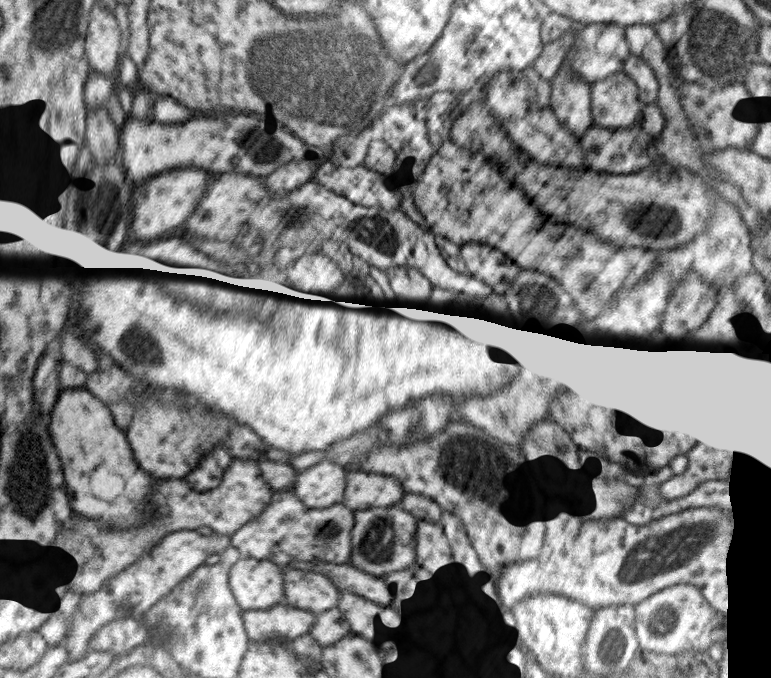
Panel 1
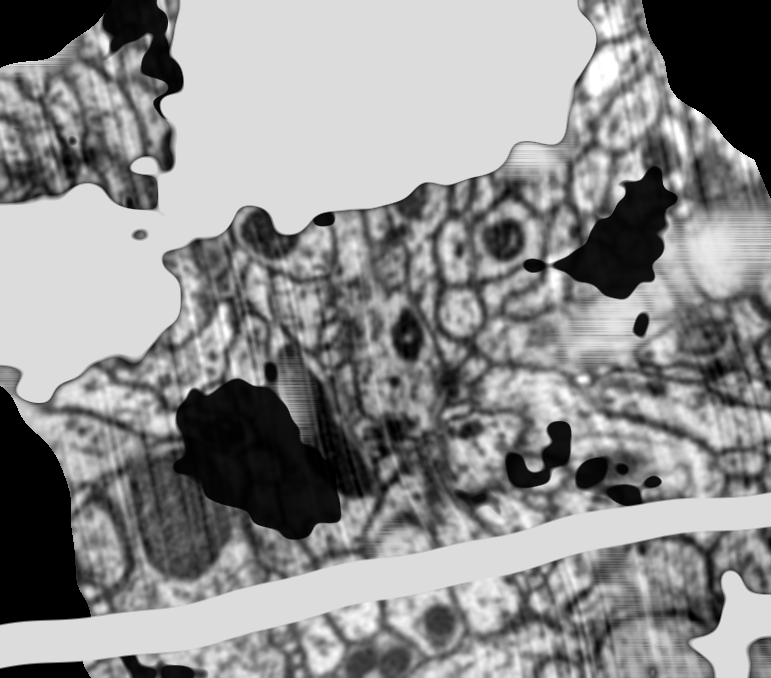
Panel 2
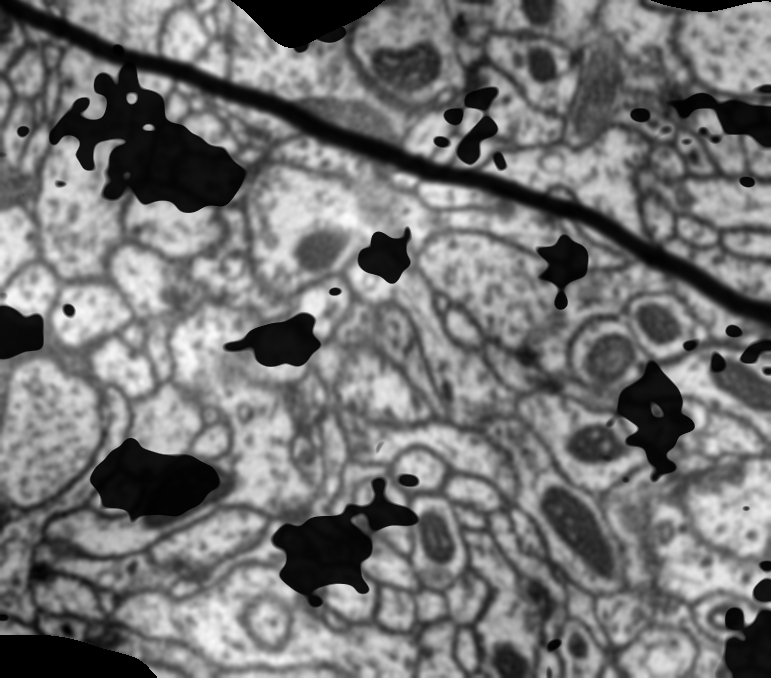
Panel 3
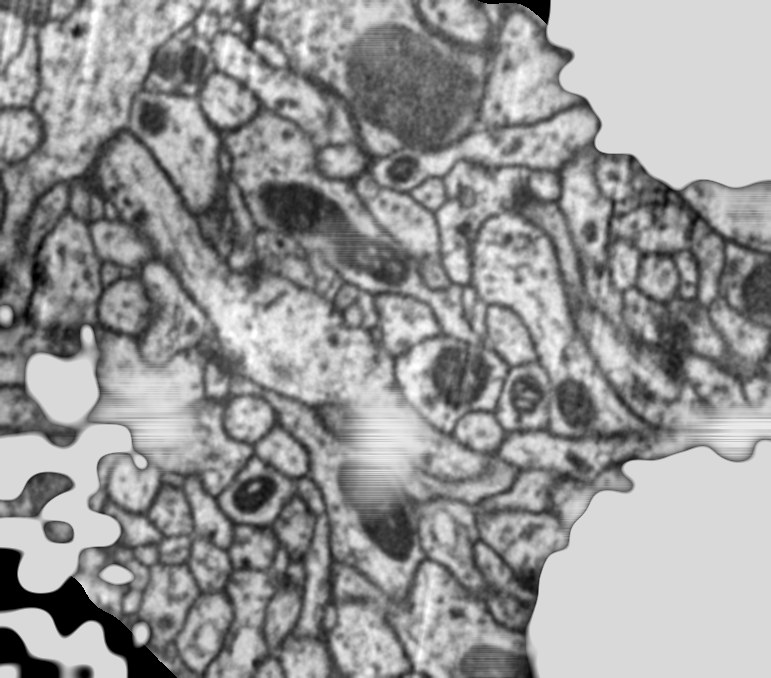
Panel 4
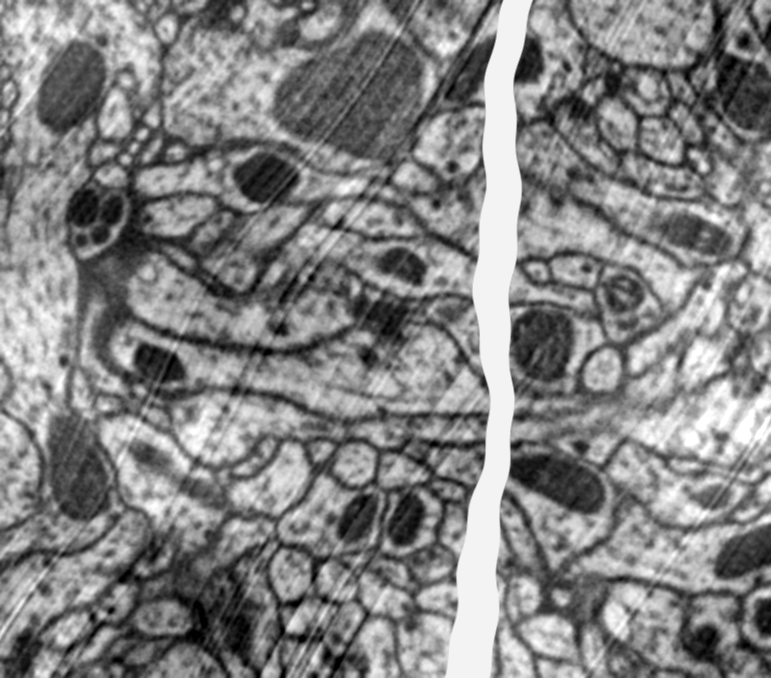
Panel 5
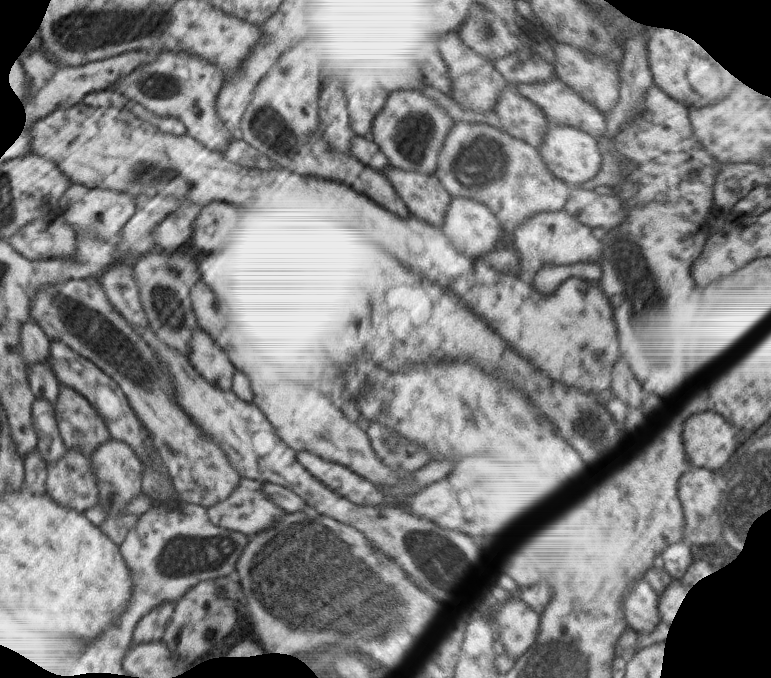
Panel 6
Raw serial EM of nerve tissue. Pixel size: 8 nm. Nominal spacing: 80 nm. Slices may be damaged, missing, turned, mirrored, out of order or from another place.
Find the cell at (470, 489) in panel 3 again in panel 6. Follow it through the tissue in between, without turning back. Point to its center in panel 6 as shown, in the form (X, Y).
(426, 198)

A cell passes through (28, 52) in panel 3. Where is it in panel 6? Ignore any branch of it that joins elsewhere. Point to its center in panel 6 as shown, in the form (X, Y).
(640, 605)

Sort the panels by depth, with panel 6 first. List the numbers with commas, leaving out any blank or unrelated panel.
6, 5, 1, 4, 2, 3

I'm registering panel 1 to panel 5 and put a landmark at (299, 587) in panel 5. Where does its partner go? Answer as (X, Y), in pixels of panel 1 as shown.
(264, 592)

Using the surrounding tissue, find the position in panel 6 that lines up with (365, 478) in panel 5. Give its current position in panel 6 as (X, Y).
(458, 204)

